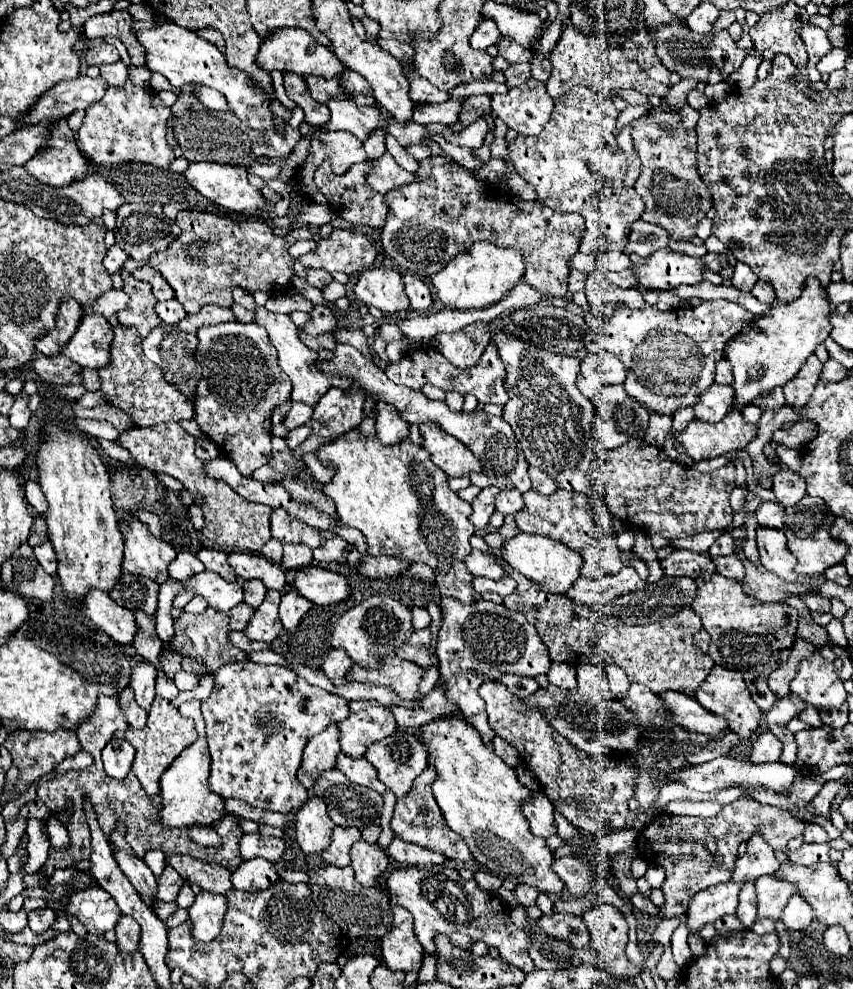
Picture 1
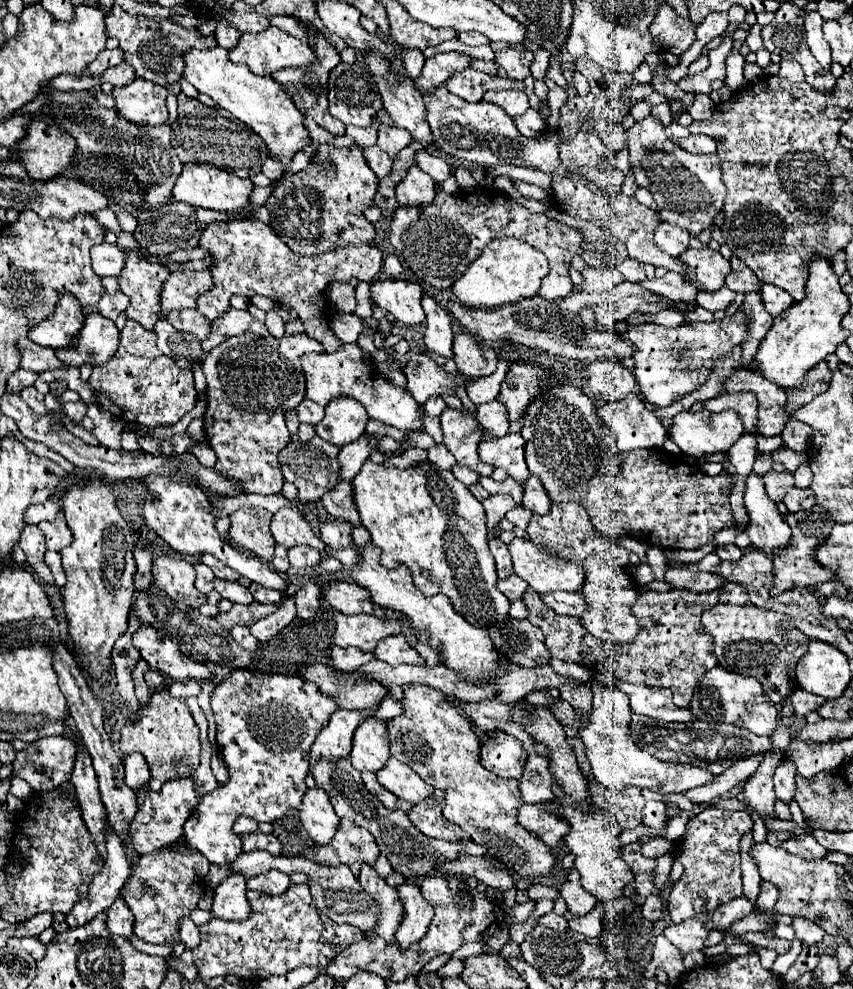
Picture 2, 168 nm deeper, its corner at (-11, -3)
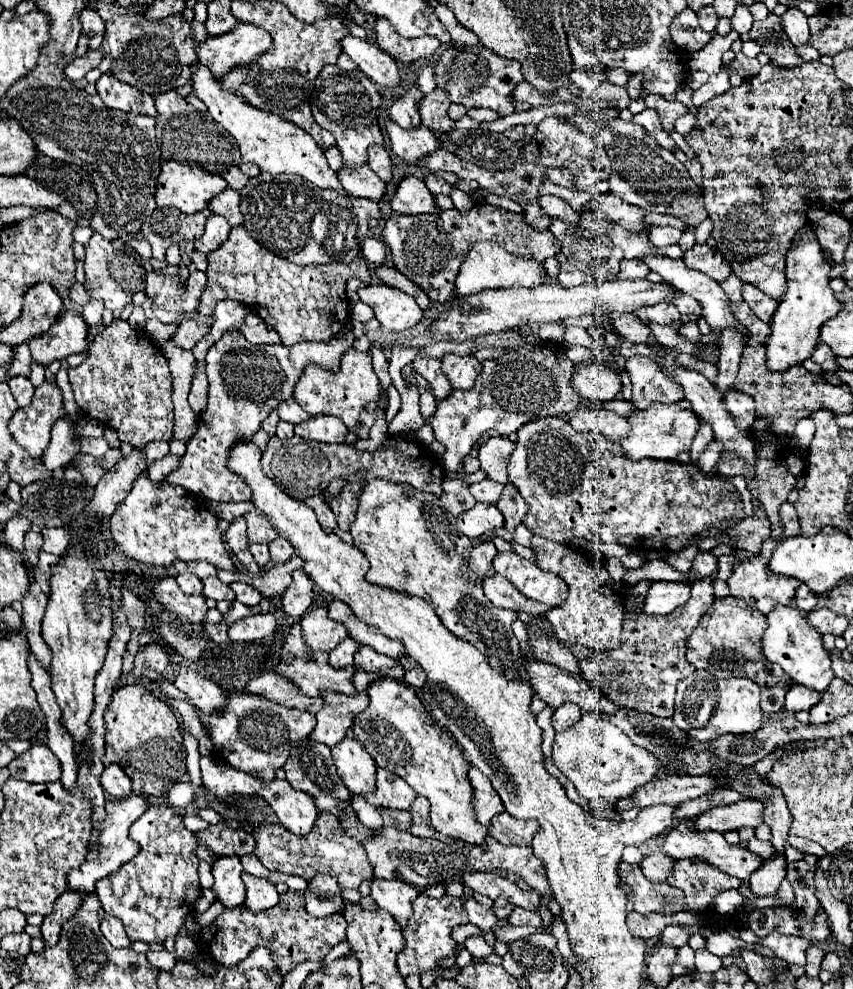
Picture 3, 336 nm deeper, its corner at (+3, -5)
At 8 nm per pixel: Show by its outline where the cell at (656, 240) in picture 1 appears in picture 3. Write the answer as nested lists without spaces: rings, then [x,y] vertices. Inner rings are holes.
[[[653,226],[649,230],[649,240],[653,246],[659,246],[659,248],[667,248],[671,244],[677,244],[681,236],[681,230],[679,228],[673,228],[673,226]]]

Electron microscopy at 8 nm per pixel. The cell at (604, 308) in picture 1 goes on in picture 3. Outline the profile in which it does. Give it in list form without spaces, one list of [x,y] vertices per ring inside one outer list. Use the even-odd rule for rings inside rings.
[[[559,262],[559,266],[561,266],[561,270],[559,270],[559,284],[563,286],[563,288],[573,288],[573,286],[579,286],[579,284],[585,284],[587,282],[587,278],[585,278],[585,272],[581,272],[581,270],[577,270],[571,262]]]

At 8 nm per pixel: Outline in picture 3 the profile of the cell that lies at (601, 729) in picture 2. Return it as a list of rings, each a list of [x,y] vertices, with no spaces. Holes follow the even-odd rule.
[[[583,710],[581,720],[571,728],[559,732],[553,744],[553,760],[557,768],[573,782],[577,792],[587,800],[605,800],[615,804],[619,798],[629,798],[637,788],[653,780],[663,766],[659,758],[631,740],[607,718]]]

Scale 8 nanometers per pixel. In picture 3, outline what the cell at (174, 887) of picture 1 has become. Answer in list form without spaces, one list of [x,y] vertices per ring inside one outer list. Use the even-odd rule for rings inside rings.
[[[165,804],[151,806],[141,818],[137,818],[133,822],[129,834],[131,834],[133,840],[139,842],[141,852],[131,862],[125,862],[113,874],[101,878],[101,882],[97,882],[95,894],[99,896],[99,900],[103,904],[103,910],[107,914],[117,916],[123,922],[125,932],[127,932],[131,942],[141,940],[141,942],[147,942],[147,944],[153,944],[153,942],[163,944],[165,938],[175,938],[179,934],[179,930],[183,928],[185,916],[189,916],[193,912],[193,902],[201,892],[199,878],[197,878],[199,858],[195,856],[197,840],[195,840],[195,834],[189,832],[183,826],[181,818]]]

